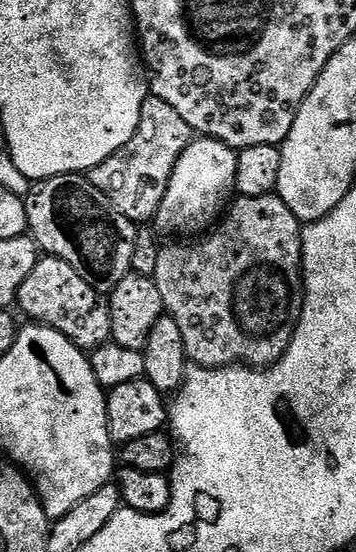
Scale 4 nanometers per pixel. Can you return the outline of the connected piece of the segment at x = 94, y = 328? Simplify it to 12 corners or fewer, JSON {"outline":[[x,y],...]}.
{"outline":[[46,254],[16,304],[83,350],[111,339],[107,301]]}

